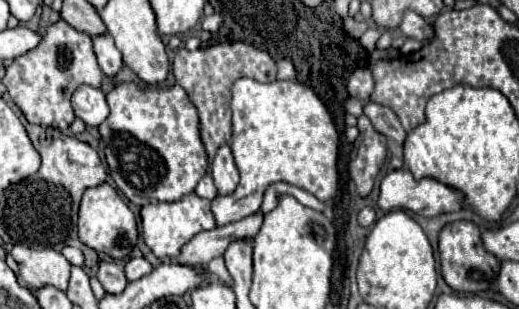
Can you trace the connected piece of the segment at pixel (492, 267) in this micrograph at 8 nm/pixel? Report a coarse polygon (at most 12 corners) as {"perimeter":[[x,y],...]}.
{"perimeter":[[472,221],[438,237],[442,277],[458,293],[494,285],[500,261]]}

